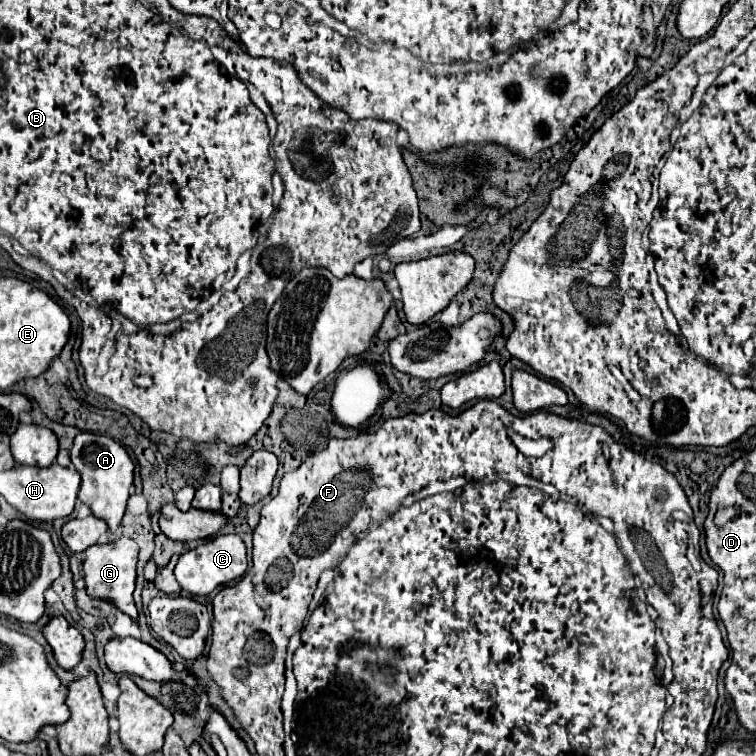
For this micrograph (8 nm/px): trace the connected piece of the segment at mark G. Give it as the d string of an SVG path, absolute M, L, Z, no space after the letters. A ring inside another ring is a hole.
M119 538L109 544L95 544L85 550L85 584L87 594L93 598L111 600L119 610L137 620L137 608L133 602L135 592L135 566L137 566L137 544L131 538Z

